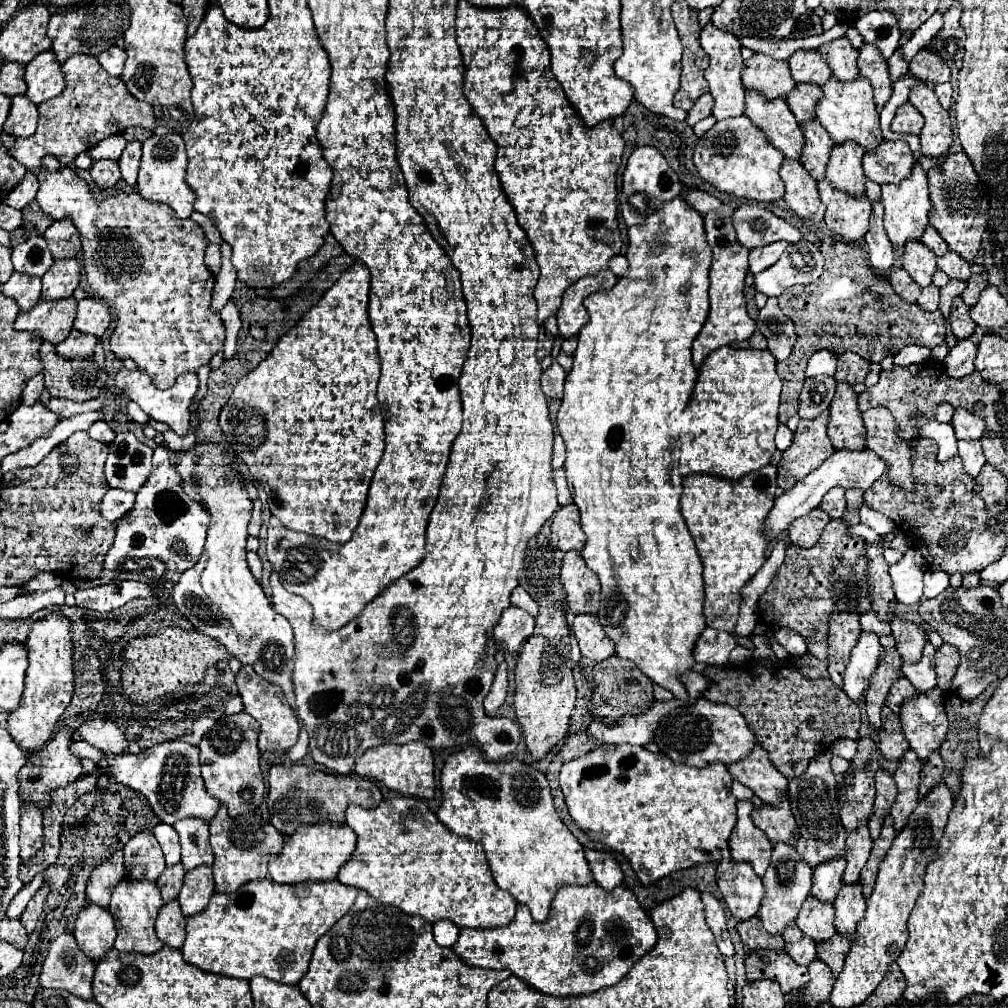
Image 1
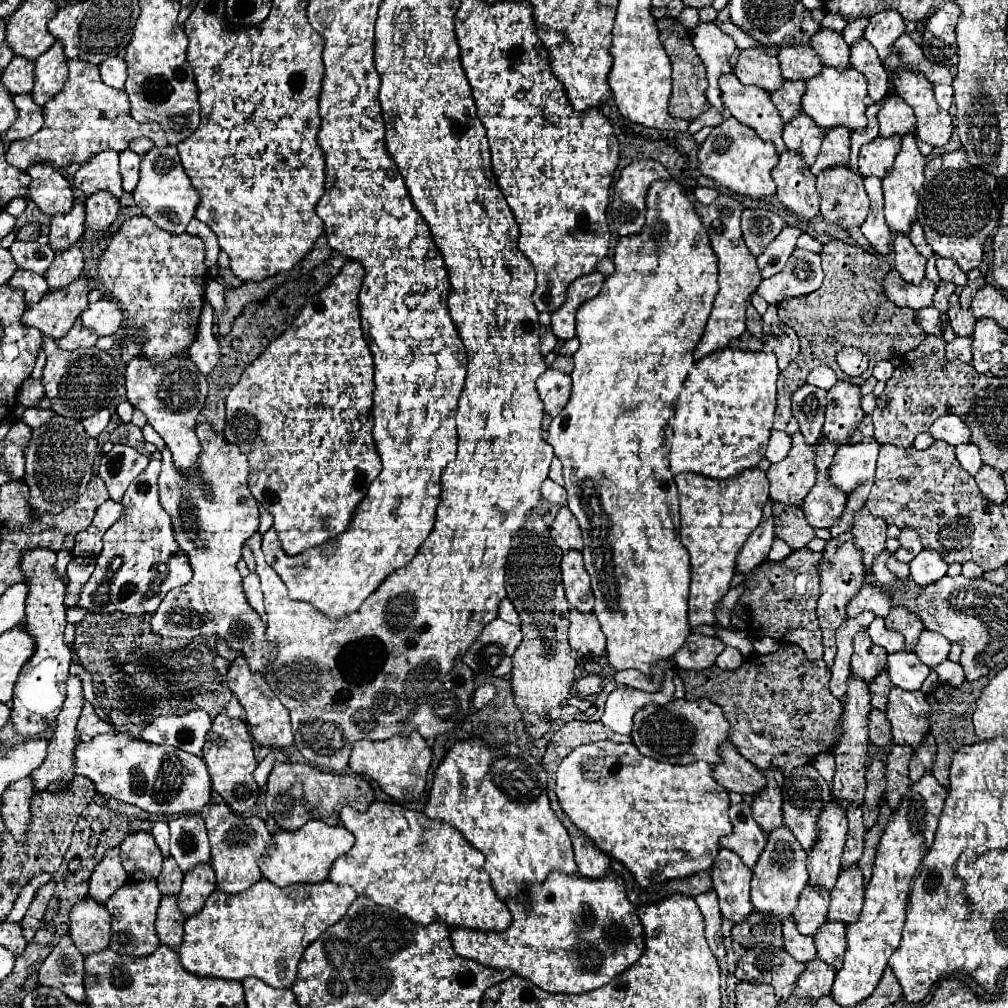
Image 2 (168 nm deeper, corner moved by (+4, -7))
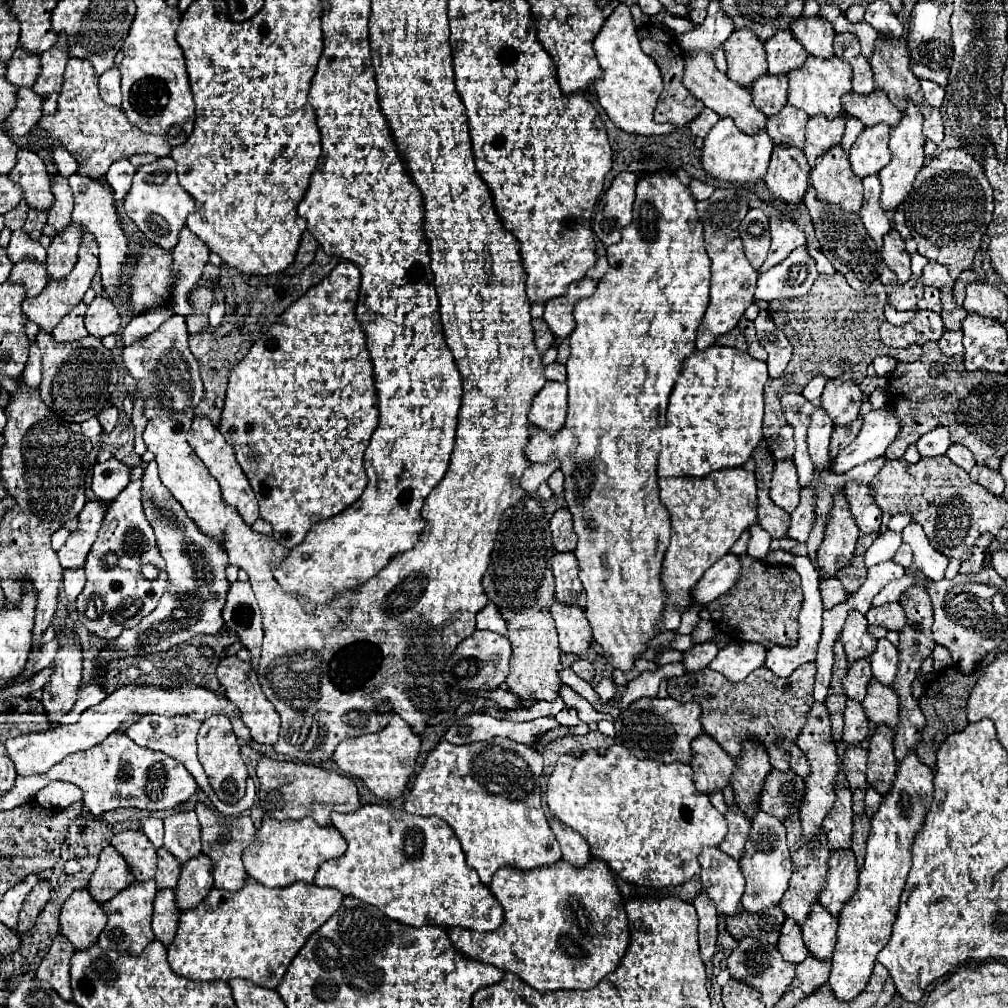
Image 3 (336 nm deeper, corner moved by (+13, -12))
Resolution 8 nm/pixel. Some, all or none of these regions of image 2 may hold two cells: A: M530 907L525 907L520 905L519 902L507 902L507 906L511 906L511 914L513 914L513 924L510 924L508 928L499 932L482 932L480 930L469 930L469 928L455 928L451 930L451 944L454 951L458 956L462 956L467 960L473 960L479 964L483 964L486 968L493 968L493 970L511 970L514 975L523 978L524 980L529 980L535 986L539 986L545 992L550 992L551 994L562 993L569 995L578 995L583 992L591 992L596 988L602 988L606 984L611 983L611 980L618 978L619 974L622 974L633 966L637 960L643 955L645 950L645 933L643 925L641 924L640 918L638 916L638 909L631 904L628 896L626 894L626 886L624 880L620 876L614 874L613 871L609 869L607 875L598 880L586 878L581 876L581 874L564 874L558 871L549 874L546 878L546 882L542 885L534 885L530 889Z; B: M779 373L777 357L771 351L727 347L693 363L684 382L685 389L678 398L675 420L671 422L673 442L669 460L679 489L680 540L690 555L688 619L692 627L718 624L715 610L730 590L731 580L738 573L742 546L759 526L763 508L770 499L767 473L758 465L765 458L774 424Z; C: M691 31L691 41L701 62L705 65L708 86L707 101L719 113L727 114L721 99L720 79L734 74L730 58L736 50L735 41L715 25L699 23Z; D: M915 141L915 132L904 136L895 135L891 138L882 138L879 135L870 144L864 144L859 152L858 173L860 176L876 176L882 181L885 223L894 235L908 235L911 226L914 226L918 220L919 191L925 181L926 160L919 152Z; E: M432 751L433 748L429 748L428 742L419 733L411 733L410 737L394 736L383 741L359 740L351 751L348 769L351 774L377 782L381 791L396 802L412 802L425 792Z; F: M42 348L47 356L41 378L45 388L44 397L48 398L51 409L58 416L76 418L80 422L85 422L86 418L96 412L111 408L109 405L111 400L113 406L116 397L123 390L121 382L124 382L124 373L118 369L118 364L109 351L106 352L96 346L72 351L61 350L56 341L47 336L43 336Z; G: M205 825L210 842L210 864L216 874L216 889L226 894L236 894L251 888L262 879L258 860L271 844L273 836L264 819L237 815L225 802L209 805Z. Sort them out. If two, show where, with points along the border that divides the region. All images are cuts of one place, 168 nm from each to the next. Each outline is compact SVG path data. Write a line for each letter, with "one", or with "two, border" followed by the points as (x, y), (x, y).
A: one
B: two, border (757, 467), (744, 469), (726, 479), (694, 472), (681, 472), (674, 476)
C: one
D: two, border (902, 136), (900, 149), (894, 157), (892, 167), (882, 181)
E: one
F: one
G: one

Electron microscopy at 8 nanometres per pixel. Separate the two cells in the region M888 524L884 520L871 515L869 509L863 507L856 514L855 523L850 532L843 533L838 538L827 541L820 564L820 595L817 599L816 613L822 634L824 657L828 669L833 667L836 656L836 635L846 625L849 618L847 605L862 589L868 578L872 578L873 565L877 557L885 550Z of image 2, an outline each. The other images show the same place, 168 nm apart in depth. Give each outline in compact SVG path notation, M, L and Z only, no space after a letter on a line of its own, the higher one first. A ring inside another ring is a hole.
M863 507L856 514L851 528L852 541L859 549L867 578L872 578L873 565L877 557L885 550L888 524L884 520L871 515L869 509Z
M851 532L843 533L838 538L831 538L827 541L821 557L820 575L820 595L817 599L816 613L824 647L822 660L830 669L833 667L836 656L836 635L841 627L846 625L849 618L847 605L850 605L851 599L859 593L864 583L868 581L861 553L853 544Z

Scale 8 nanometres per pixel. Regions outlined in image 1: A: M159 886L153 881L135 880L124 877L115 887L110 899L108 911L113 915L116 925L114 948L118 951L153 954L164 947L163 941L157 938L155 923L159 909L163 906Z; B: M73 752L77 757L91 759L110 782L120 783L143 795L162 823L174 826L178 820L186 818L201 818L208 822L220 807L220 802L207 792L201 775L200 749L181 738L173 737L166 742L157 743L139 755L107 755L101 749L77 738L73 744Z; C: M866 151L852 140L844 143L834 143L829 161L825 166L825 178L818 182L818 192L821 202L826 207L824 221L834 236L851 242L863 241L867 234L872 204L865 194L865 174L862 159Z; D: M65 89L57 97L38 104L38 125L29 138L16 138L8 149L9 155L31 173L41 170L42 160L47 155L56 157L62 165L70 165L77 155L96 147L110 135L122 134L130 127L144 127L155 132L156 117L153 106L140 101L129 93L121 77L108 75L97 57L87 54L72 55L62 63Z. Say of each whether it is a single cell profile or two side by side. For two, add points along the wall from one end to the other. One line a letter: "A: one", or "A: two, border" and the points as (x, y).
A: one
B: one
C: two, border (825, 178), (837, 189), (845, 193), (853, 196), (865, 195)
D: one

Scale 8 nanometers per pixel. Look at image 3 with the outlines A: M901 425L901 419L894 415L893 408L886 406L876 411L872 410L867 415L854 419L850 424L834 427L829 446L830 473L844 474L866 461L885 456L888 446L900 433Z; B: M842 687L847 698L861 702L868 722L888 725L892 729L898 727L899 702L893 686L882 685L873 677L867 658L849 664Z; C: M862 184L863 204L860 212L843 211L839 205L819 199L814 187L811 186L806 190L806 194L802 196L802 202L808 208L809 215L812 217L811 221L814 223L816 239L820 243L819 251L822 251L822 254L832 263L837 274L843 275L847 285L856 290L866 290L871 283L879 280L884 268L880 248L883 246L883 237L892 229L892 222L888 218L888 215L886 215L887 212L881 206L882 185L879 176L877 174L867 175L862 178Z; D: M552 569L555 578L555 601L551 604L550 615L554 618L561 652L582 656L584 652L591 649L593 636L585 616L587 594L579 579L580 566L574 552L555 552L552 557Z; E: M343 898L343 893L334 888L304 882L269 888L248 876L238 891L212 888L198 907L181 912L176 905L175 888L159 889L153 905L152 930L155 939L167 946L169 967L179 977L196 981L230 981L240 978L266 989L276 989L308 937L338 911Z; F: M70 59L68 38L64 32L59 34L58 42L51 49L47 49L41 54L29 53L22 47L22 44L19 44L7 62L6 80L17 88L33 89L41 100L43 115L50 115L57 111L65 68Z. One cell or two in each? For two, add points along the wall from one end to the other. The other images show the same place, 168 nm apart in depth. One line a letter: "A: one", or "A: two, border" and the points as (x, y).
A: two, border (860, 417), (859, 431), (838, 452), (831, 462)
B: two, border (872, 676), (866, 684), (865, 694), (861, 701)
C: two, border (859, 212), (863, 226), (879, 249)
D: two, border (555, 600), (575, 604), (584, 610)
E: two, border (181, 912), (175, 934), (169, 946)
F: two, border (41, 54), (40, 72), (31, 87)

